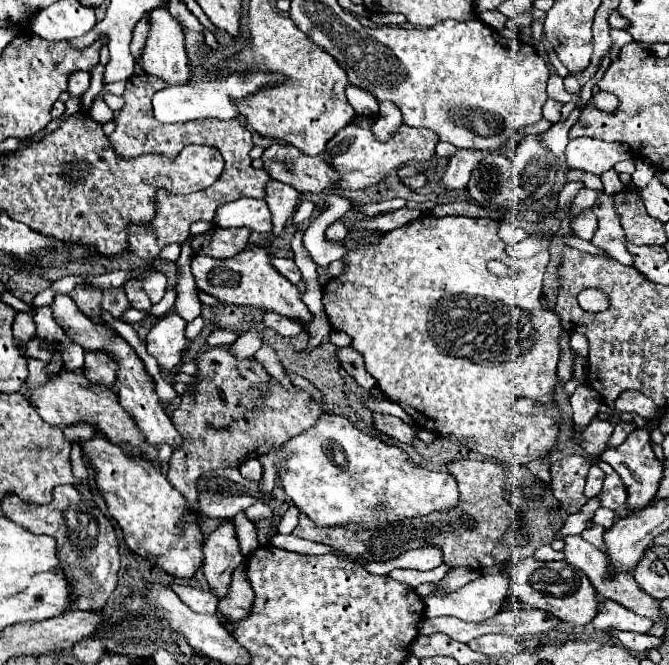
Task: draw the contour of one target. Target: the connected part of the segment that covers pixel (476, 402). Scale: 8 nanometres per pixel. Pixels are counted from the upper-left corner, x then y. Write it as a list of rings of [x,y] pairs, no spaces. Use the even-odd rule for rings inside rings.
[[[445,216],[445,218],[417,218],[397,230],[391,230],[383,234],[381,242],[375,246],[351,246],[347,256],[345,256],[345,272],[329,284],[323,286],[323,298],[325,298],[325,308],[331,320],[331,326],[335,330],[343,330],[347,336],[353,338],[353,344],[357,346],[357,352],[363,354],[365,358],[365,370],[377,380],[377,386],[381,394],[397,402],[415,422],[417,428],[429,430],[437,436],[443,436],[455,444],[467,444],[471,452],[495,458],[497,462],[503,464],[525,464],[531,460],[537,460],[545,454],[551,452],[555,446],[559,422],[561,422],[561,410],[557,408],[557,402],[553,398],[555,394],[555,384],[557,384],[557,362],[559,362],[559,336],[563,332],[561,322],[555,312],[543,310],[541,306],[541,284],[543,284],[543,272],[549,262],[549,252],[543,250],[535,254],[531,260],[509,260],[505,254],[505,244],[497,236],[497,222],[491,218],[463,218],[463,216]],[[489,260],[503,260],[511,270],[511,276],[495,276],[487,270]],[[517,398],[531,398],[541,402],[541,410],[537,414],[517,414],[513,410],[513,400]]]

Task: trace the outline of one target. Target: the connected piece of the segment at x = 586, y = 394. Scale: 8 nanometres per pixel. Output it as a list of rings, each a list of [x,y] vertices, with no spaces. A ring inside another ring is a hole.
[[[581,384],[571,396],[571,406],[573,406],[573,428],[577,434],[581,434],[585,430],[585,424],[589,424],[589,420],[597,416],[601,406],[601,396],[597,390]]]

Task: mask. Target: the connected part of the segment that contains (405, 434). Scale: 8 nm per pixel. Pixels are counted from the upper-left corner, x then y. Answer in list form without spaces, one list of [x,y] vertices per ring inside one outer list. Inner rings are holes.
[[[373,414],[373,422],[375,422],[375,428],[403,444],[411,444],[413,446],[413,440],[417,438],[417,432],[413,432],[413,428],[409,424],[405,424],[401,418],[395,418],[395,416],[383,416],[383,414]]]

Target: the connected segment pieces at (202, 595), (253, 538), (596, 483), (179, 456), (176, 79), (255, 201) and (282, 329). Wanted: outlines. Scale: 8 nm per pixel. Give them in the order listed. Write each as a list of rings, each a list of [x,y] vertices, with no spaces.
[[[172,585],[172,590],[181,598],[181,602],[185,602],[191,610],[195,612],[205,612],[205,614],[215,614],[217,608],[217,598],[211,590],[203,592],[199,588],[191,588],[189,585]]]
[[[237,514],[235,516],[235,532],[237,532],[237,540],[239,540],[239,548],[241,548],[241,554],[247,558],[249,554],[253,554],[259,546],[259,540],[257,540],[257,530],[255,526],[247,520],[245,514]]]
[[[593,465],[587,477],[584,492],[587,498],[592,498],[601,491],[605,474],[597,465]]]
[[[209,348],[197,356],[197,382],[181,396],[179,408],[171,420],[183,436],[183,446],[173,450],[169,460],[169,482],[185,496],[189,506],[197,506],[197,480],[205,472],[219,468],[237,468],[247,458],[263,456],[285,444],[285,440],[309,430],[321,416],[321,406],[313,396],[293,386],[293,390],[273,384],[271,392],[253,400],[249,388],[269,380],[265,368],[255,360],[237,360],[227,348]]]
[[[167,8],[151,10],[149,14],[149,34],[145,40],[145,48],[139,56],[139,64],[147,74],[159,76],[167,84],[185,84],[191,78],[191,66],[185,52],[185,34],[181,24],[167,12]]]
[[[239,198],[229,204],[223,204],[221,208],[217,208],[213,224],[221,228],[247,226],[255,232],[265,232],[265,234],[273,230],[269,206],[265,200],[259,198]]]
[[[267,312],[263,316],[263,322],[265,322],[267,328],[273,328],[281,336],[297,336],[305,330],[305,326],[301,326],[301,322],[289,320],[289,318],[285,318],[281,314],[275,314],[275,312]]]

